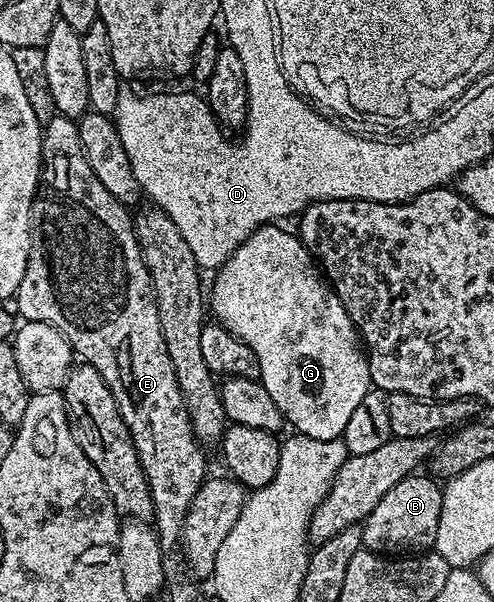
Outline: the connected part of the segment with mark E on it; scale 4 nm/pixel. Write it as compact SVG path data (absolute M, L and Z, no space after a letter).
M56 115L52 120L45 122L42 130L42 172L38 178L38 191L34 195L34 202L30 208L30 254L28 255L28 267L24 271L24 279L20 283L16 294L17 301L18 309L16 308L16 313L22 321L43 321L52 327L56 327L68 339L71 350L77 356L79 353L82 356L79 358L85 364L96 367L96 371L100 371L100 375L104 379L106 386L112 391L112 395L118 404L118 410L122 413L124 423L132 435L132 443L136 447L136 455L140 459L152 495L152 503L154 504L152 521L156 526L156 532L159 538L162 539L167 539L166 537L179 538L192 499L203 481L207 480L206 457L202 454L203 446L192 431L192 423L188 419L186 404L182 398L180 387L176 383L176 375L172 371L168 351L164 347L164 335L160 331L158 304L154 298L154 289L150 286L150 272L146 270L146 265L142 261L142 252L134 234L131 210L123 205L121 201L116 200L104 187L104 183L100 183L100 179L96 179L92 167L88 167L88 159L84 155L82 144L78 138L78 122L73 117Z

